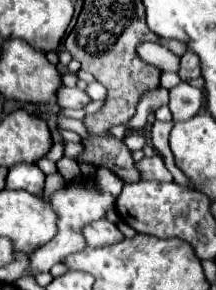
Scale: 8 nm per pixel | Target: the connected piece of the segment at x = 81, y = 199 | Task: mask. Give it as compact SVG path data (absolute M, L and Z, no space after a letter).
M81 179L79 183L71 183L67 187L63 187L61 191L57 191L51 199L51 205L57 213L57 235L45 243L39 251L35 251L31 255L31 273L43 273L49 271L55 263L61 263L67 255L83 251L87 247L85 237L83 237L83 227L101 219L105 215L107 209L115 207L115 197L109 193L103 193L95 183Z

